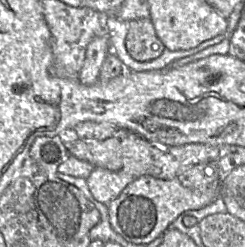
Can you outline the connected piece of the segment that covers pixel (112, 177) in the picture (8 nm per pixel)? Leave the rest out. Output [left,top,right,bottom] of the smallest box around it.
[86,168,135,204]

